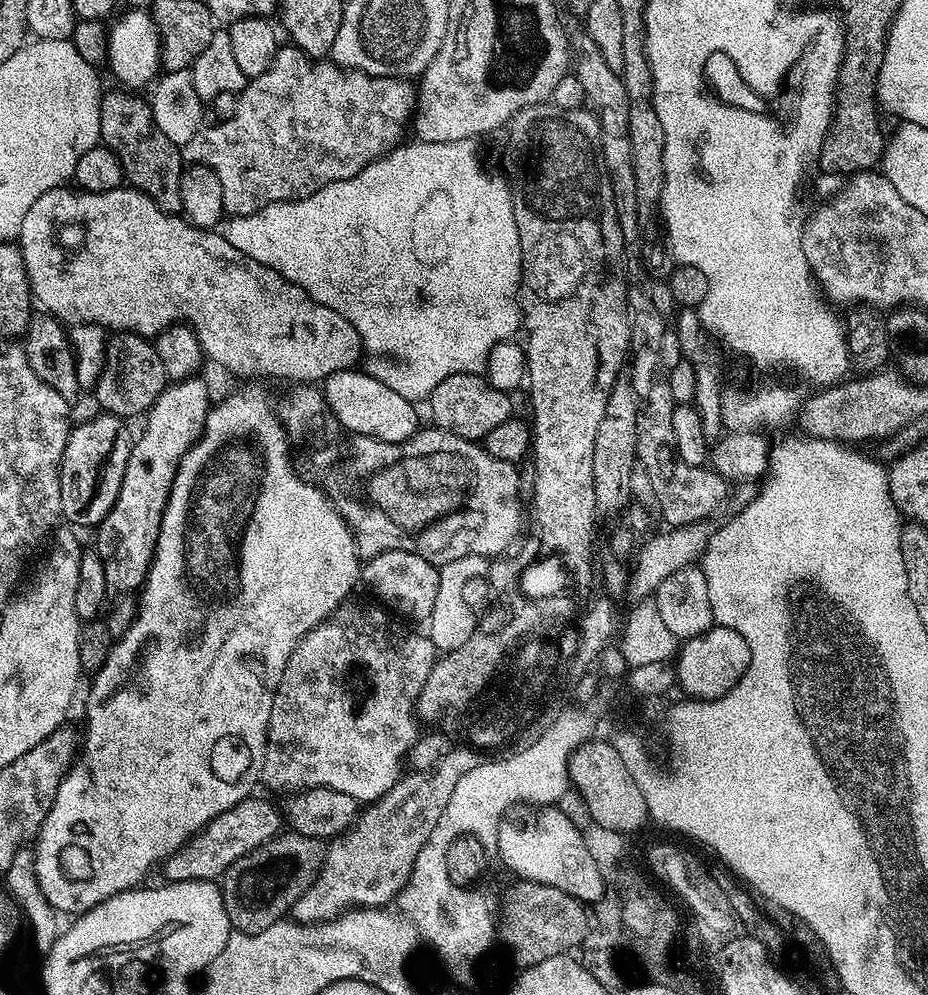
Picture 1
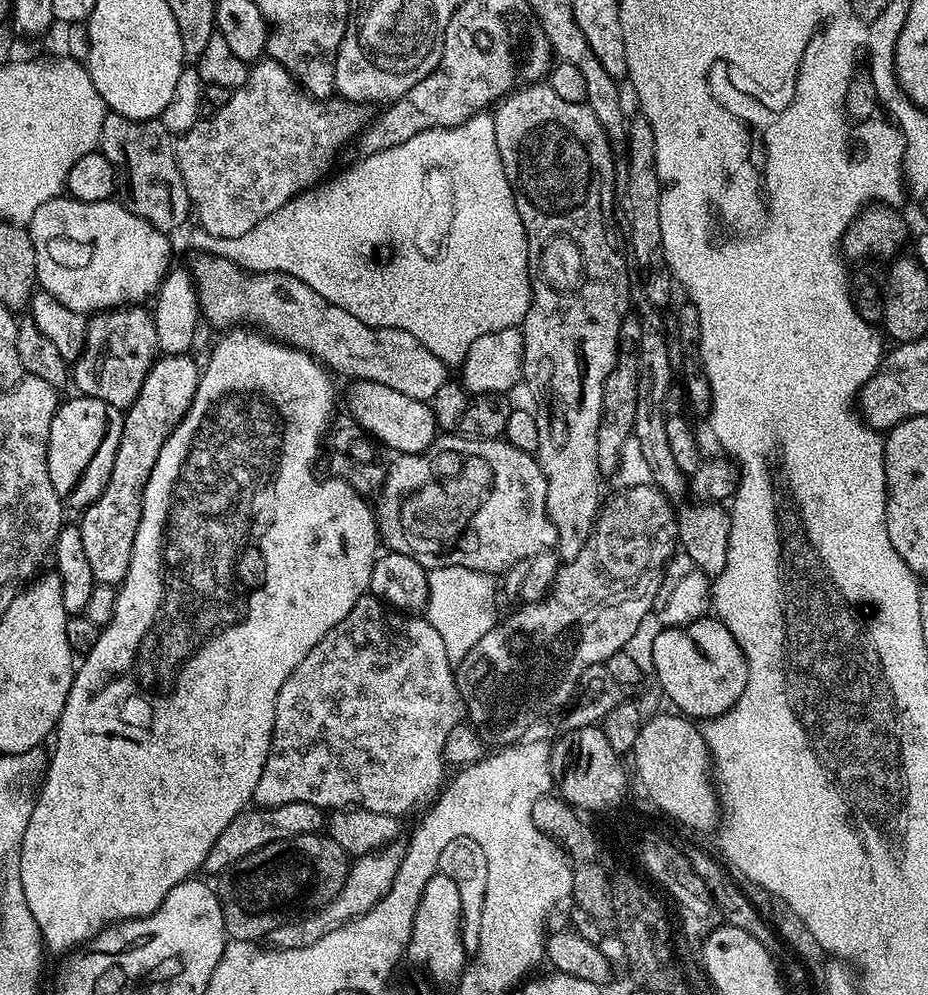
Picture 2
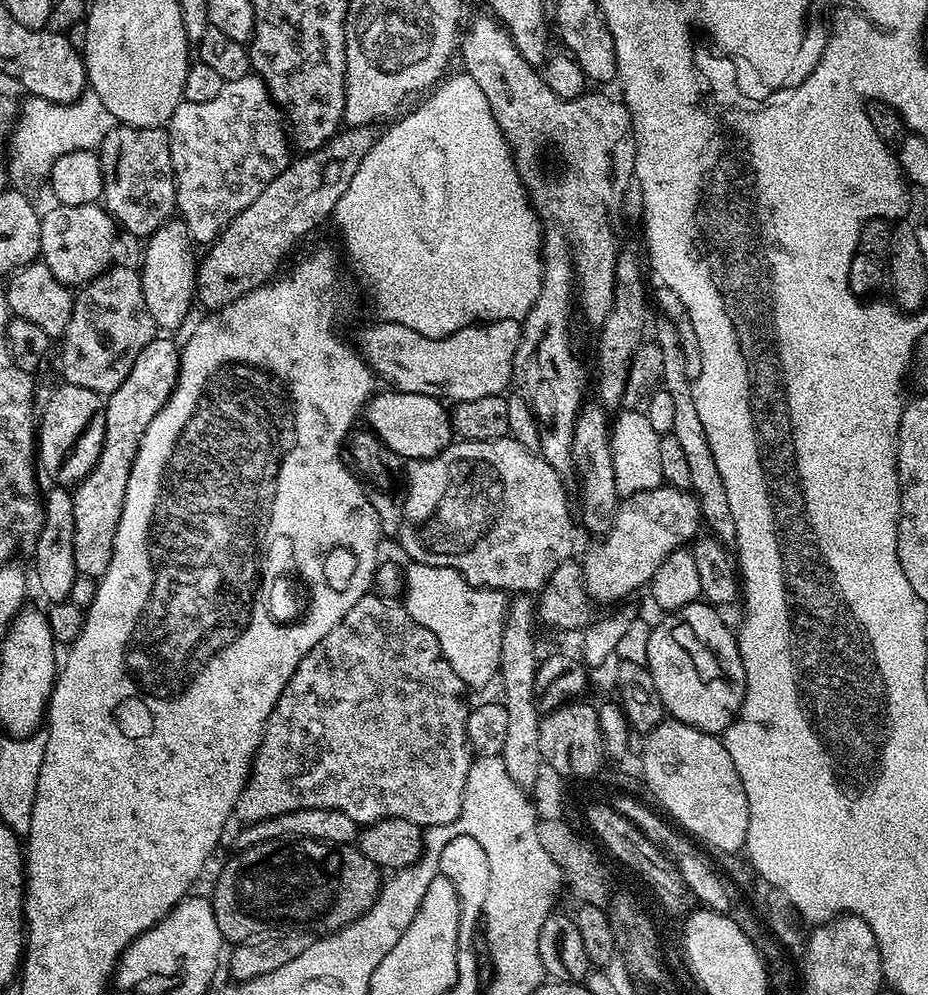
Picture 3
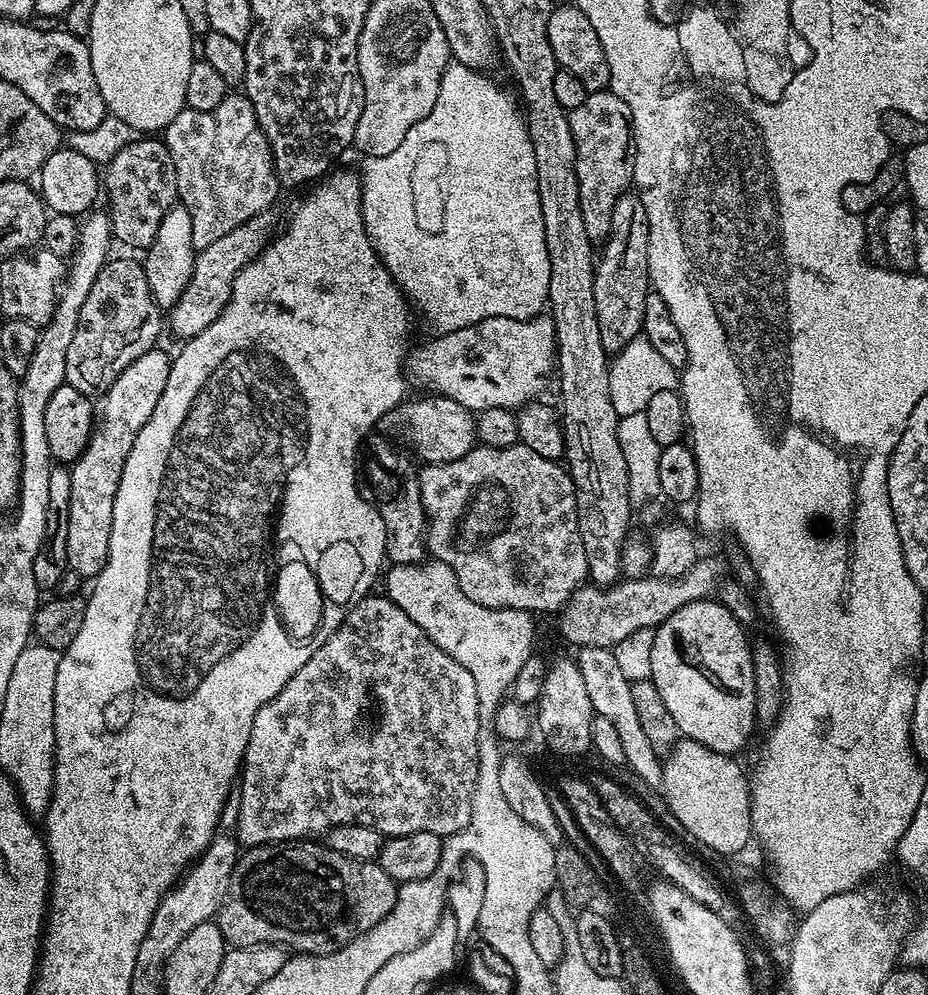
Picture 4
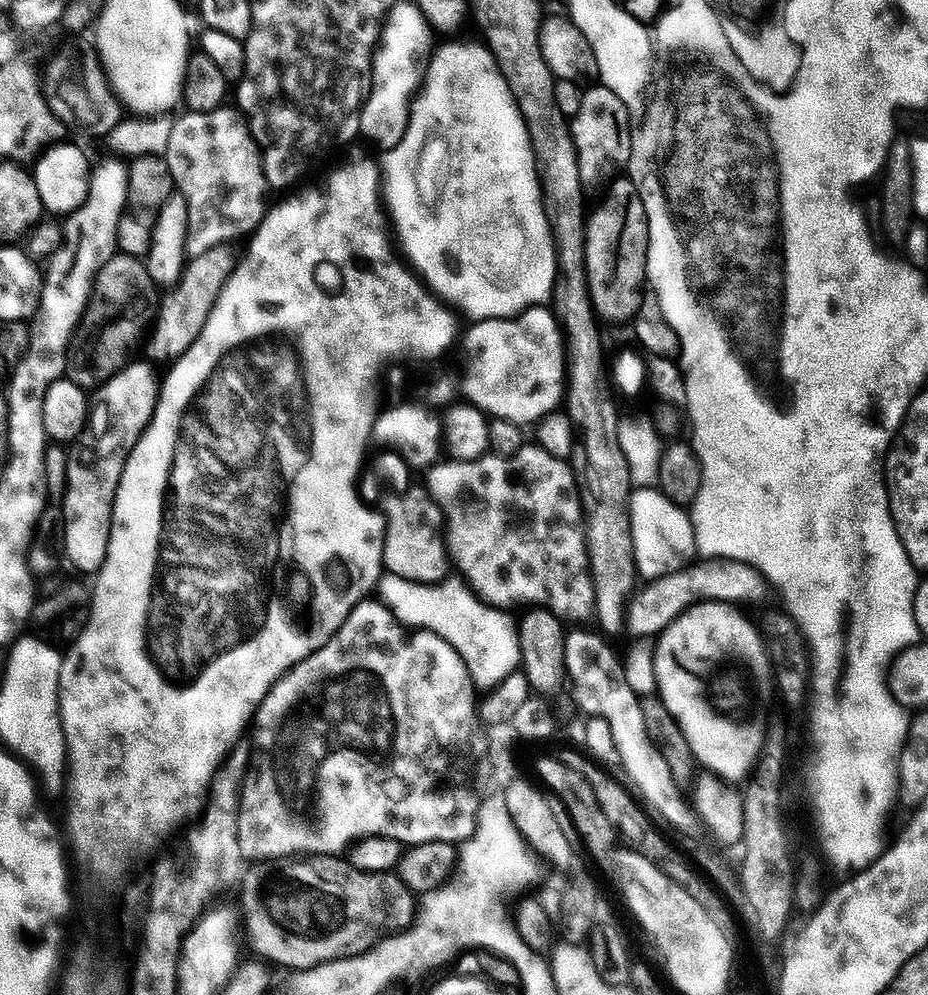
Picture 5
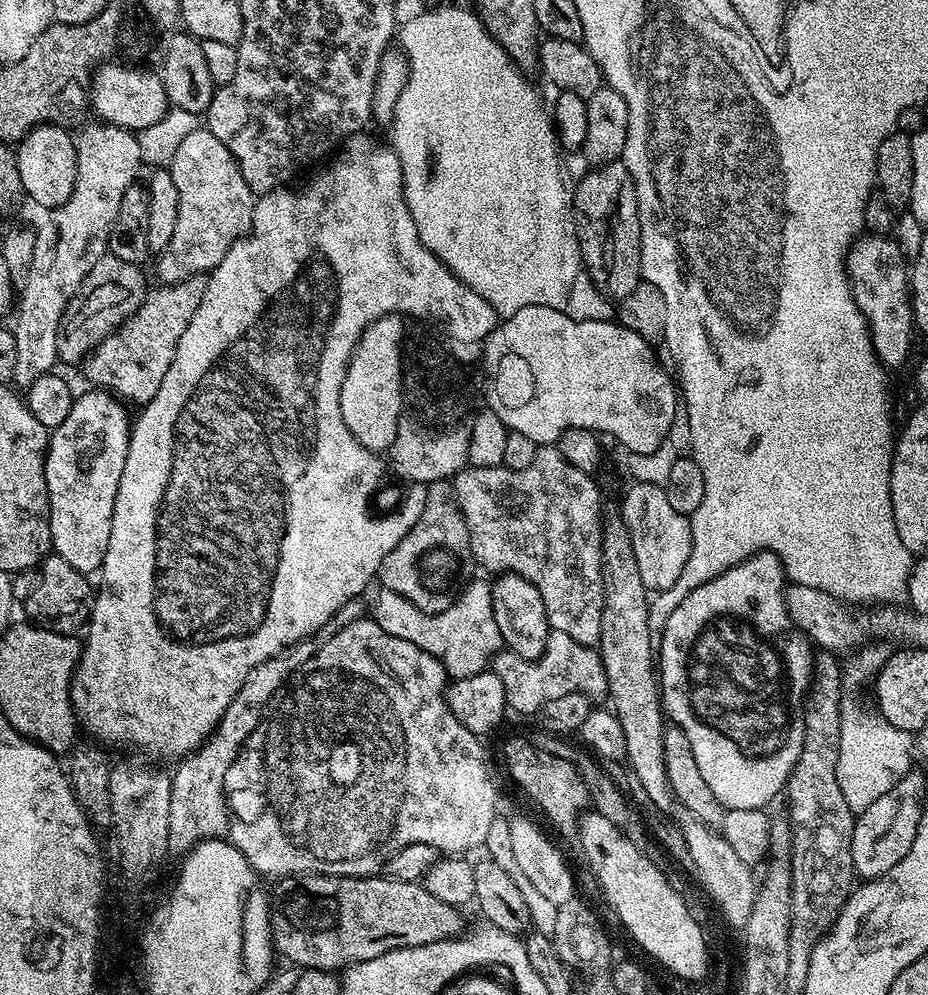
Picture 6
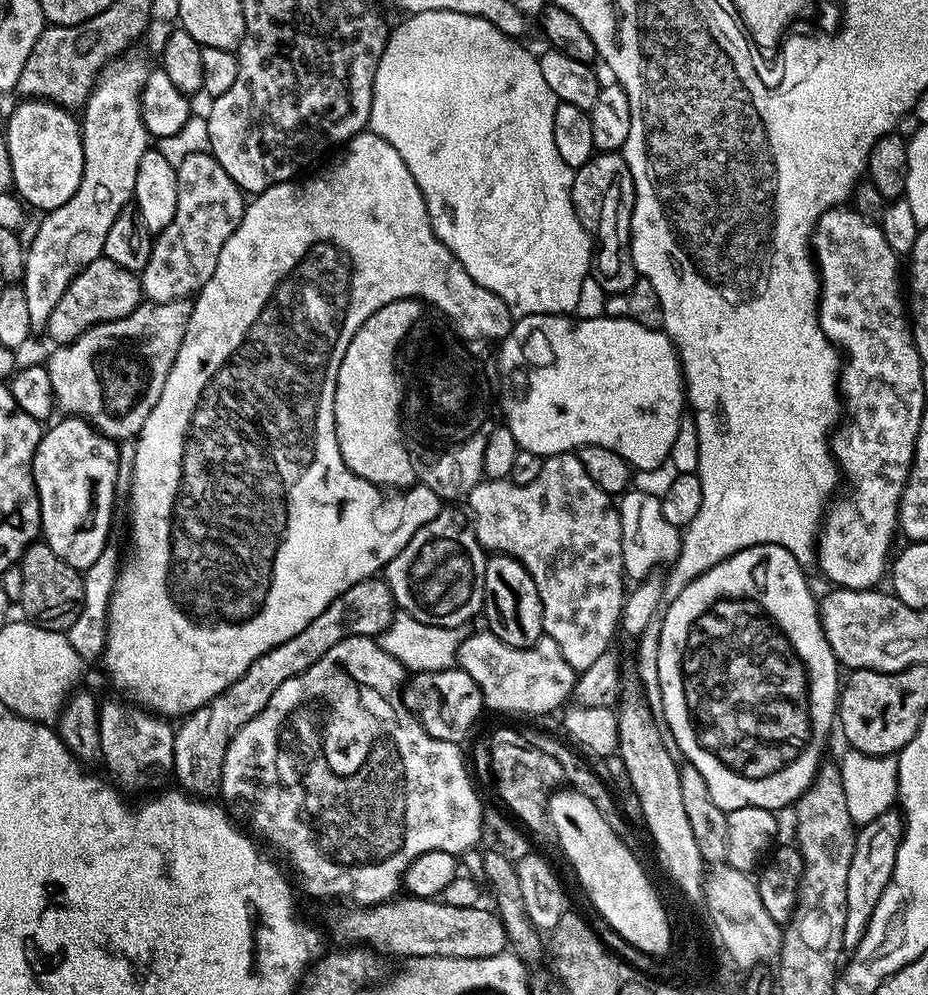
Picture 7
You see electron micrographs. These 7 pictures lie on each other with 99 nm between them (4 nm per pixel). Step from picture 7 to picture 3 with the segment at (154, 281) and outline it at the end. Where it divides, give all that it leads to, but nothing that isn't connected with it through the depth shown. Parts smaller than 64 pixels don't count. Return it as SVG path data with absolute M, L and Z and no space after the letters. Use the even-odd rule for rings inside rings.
M249 74L246 78L242 78L238 82L225 83L222 94L218 94L218 98L214 98L211 102L200 102L198 104L190 104L182 102L177 106L176 113L166 125L168 134L168 145L170 146L170 158L174 166L174 174L176 175L176 212L179 219L184 222L188 228L188 235L197 245L211 245L213 242L220 239L224 229L231 224L232 220L238 218L240 214L248 206L253 204L262 190L266 190L270 186L270 182L274 182L274 178L278 178L289 166L290 157L288 157L288 144L290 148L290 136L286 131L286 120L282 115L275 102L272 101L272 96L268 92L268 87L264 85L263 80L255 74Z

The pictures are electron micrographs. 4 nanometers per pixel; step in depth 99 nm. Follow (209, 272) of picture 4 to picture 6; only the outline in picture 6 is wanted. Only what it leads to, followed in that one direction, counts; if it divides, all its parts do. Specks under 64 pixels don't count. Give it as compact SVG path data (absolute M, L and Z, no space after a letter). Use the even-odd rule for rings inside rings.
M195 276L186 278L186 282L153 287L140 309L88 353L82 369L92 383L89 385L111 392L129 405L150 403L154 394L158 394L158 386L162 386L162 378L166 378L166 370L170 370L170 362L174 362L178 342L182 342L182 334L186 334L190 318L194 318L198 306L202 306L202 294L206 294L207 285L204 276Z

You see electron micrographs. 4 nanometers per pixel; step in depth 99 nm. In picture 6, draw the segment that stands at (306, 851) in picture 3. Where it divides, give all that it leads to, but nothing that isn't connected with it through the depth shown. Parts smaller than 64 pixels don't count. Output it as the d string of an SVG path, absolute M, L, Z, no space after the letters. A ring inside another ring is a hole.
M377 874L374 876L286 876L275 881L276 889L270 892L270 915L272 926L270 929L270 941L288 959L289 965L298 968L313 968L314 970L326 970L336 972L337 970L347 970L353 964L361 964L370 958L378 958L390 950L399 948L409 948L410 946L426 946L430 942L453 939L465 931L464 920L461 909L450 906L442 902L439 898L434 898L430 890L424 888L423 883L414 880L396 880L387 874Z

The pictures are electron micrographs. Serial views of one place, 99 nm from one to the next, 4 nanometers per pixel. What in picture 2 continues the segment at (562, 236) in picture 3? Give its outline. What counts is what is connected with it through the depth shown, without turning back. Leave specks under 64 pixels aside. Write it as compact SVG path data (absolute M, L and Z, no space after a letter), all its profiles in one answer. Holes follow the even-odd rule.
M546 82L525 84L523 88L509 92L495 105L491 117L494 122L494 138L498 138L498 158L502 158L502 170L508 172L508 181L514 194L514 206L518 206L518 218L522 218L522 226L526 230L528 273L532 279L532 301L522 325L524 334L522 380L525 385L528 383L528 388L532 391L533 398L536 399L534 415L537 422L538 446L534 455L540 461L542 474L546 474L546 510L550 514L550 522L554 522L556 530L554 551L561 561L565 562L578 558L582 546L586 546L586 538L590 538L596 521L596 513L602 507L602 495L600 496L602 473L598 466L598 422L602 414L602 390L610 370L616 365L616 354L620 350L622 322L630 314L628 306L630 307L634 293L633 281L632 284L628 281L630 260L626 255L625 245L622 243L622 232L616 229L616 220L612 217L612 192L614 193L616 188L618 157L612 153L614 145L604 133L604 128L598 122L598 118L594 118L594 110L590 110L587 103L575 104L558 98L558 94L554 94L552 87Z

